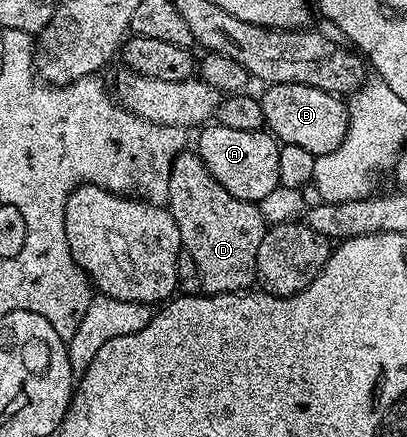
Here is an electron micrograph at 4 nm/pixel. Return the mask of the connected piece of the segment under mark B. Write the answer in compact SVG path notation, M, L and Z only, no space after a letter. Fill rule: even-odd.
M309 84L268 85L264 90L259 98L261 112L265 112L263 125L282 145L297 144L297 148L306 148L318 156L333 152L345 140L350 115L340 95L309 88Z

